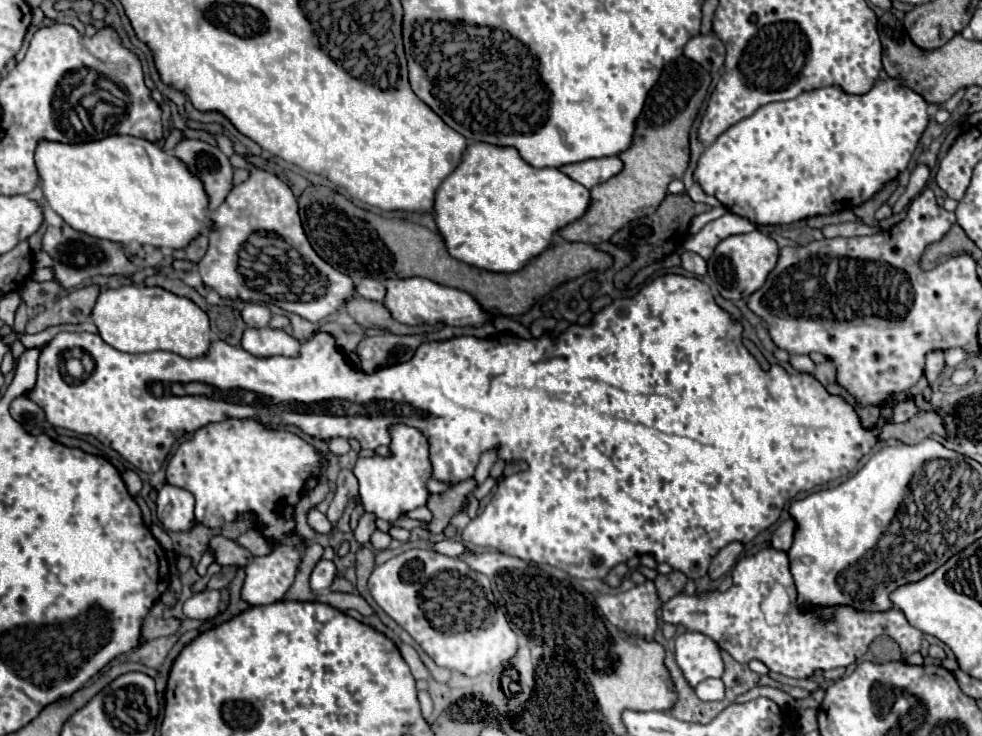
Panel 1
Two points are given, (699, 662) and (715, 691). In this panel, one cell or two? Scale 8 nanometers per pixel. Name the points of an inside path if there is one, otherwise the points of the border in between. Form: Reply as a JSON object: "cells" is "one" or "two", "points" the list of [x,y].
{"cells":"two","points":[[693,689],[696,687],[696,684],[699,684],[700,682],[702,682],[702,680],[705,680],[706,678],[721,678]]}

